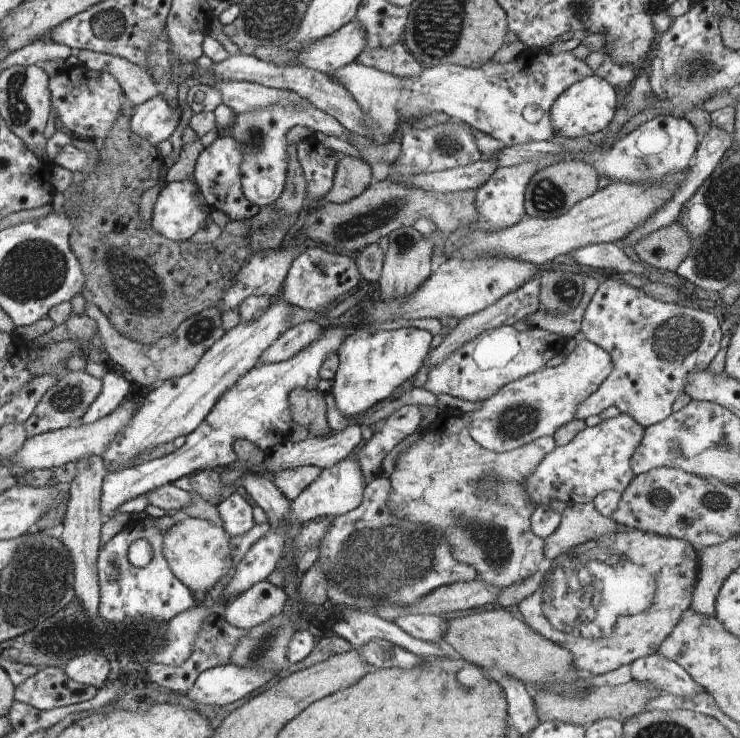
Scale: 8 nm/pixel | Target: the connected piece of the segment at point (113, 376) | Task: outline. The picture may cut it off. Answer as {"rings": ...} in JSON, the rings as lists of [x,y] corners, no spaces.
{"rings":[[[108,371],[102,380],[104,381],[104,390],[86,411],[84,418],[80,419],[81,424],[90,424],[104,419],[105,416],[121,406],[124,398],[130,392],[130,382],[124,376],[116,374],[115,371]]]}

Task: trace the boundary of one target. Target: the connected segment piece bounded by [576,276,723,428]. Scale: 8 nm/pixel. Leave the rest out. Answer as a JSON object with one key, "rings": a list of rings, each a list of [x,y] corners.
{"rings":[[[614,276],[600,283],[588,303],[581,322],[581,332],[592,344],[597,344],[609,352],[613,359],[613,372],[593,395],[580,404],[576,418],[586,420],[588,416],[599,415],[608,407],[614,407],[621,413],[632,416],[646,428],[661,423],[672,415],[672,404],[684,392],[689,376],[709,368],[709,364],[721,348],[723,335],[720,321],[712,311],[654,300],[654,297],[645,293],[643,289],[632,288]]]}

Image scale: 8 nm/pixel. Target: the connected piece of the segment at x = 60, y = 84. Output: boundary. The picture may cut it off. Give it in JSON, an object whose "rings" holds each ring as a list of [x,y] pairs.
{"rings":[[[82,64],[65,66],[50,78],[50,88],[53,91],[58,127],[72,137],[80,136],[100,144],[109,136],[117,119],[120,118],[125,100],[124,89],[118,84],[117,77],[108,72],[91,71]]]}

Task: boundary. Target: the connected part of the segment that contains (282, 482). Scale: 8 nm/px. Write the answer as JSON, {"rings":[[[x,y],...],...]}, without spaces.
{"rings":[[[302,465],[298,468],[288,468],[280,472],[270,473],[269,477],[273,483],[281,490],[282,494],[293,501],[298,498],[302,491],[316,480],[323,470],[314,465]]]}

